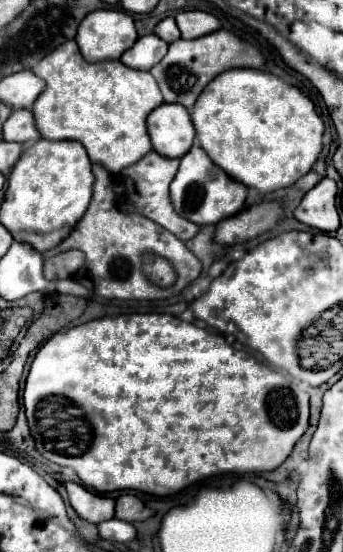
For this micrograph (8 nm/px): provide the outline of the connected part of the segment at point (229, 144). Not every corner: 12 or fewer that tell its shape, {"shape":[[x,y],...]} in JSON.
{"shape":[[229,69],[197,99],[199,145],[273,193],[307,175],[323,119],[297,87]]}

